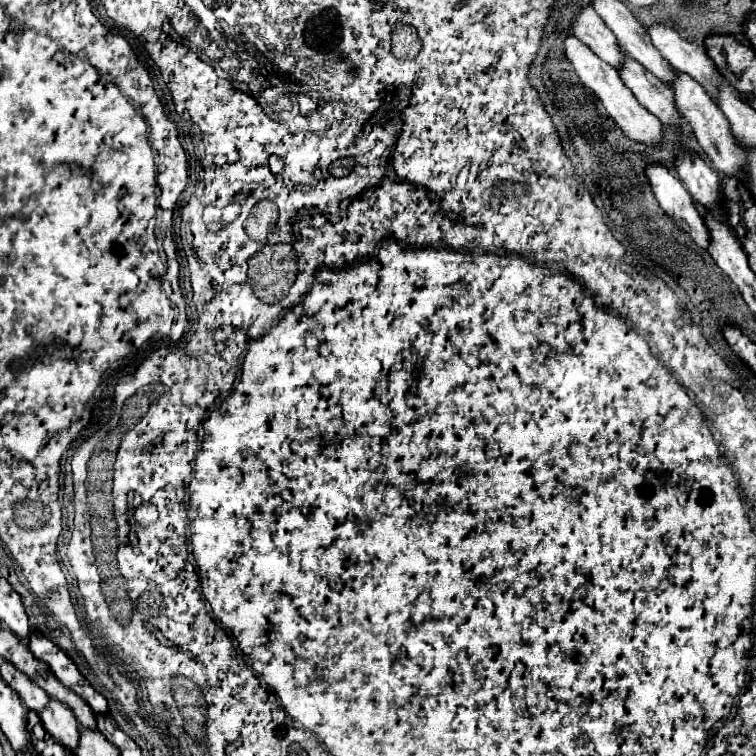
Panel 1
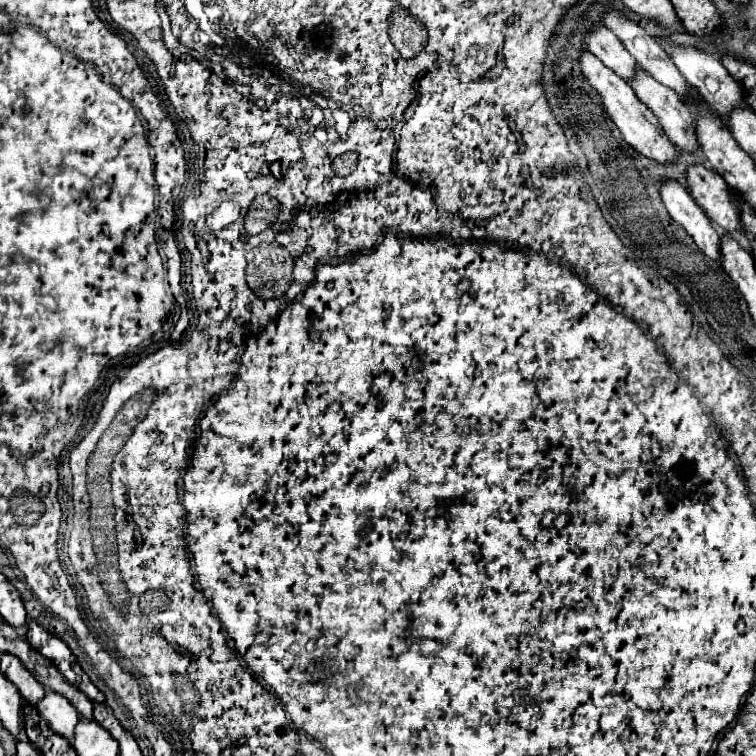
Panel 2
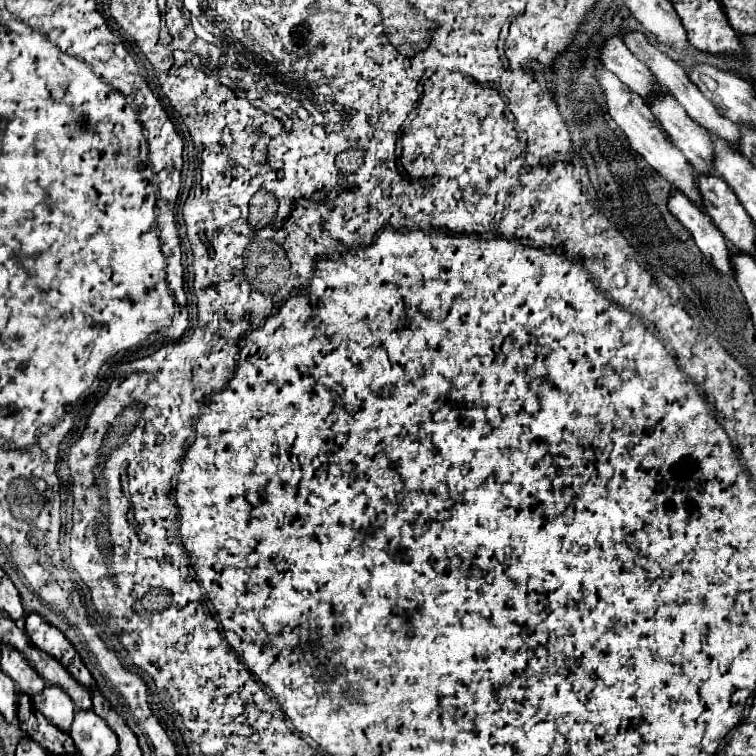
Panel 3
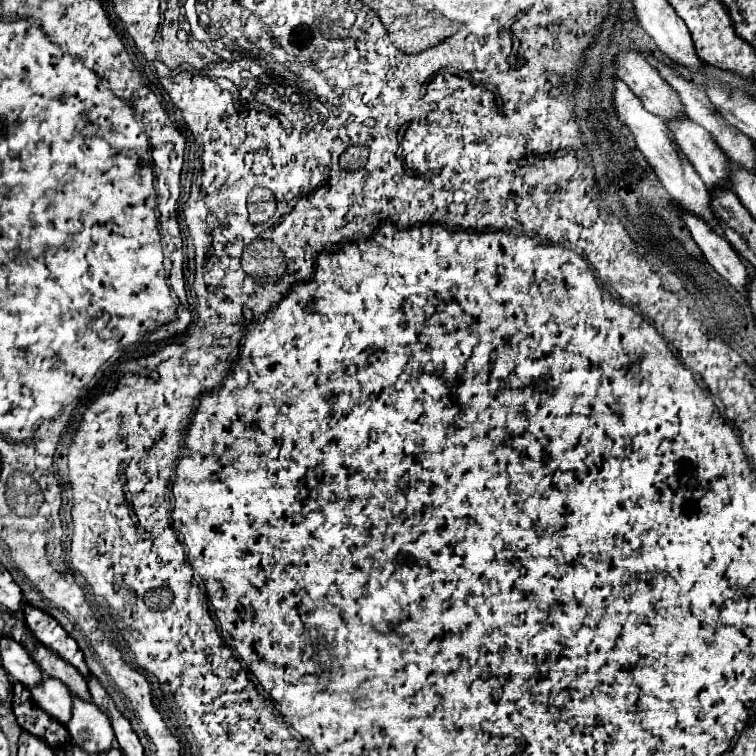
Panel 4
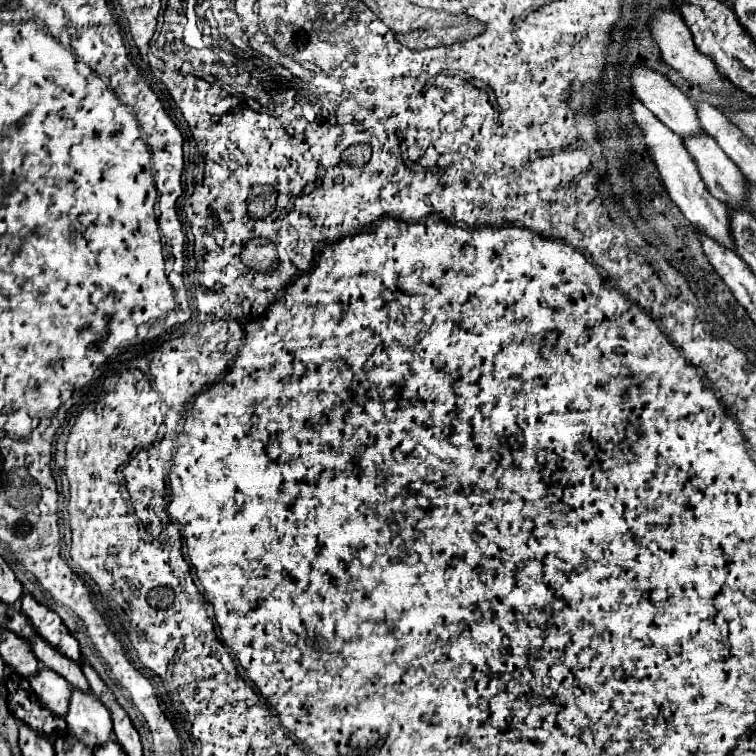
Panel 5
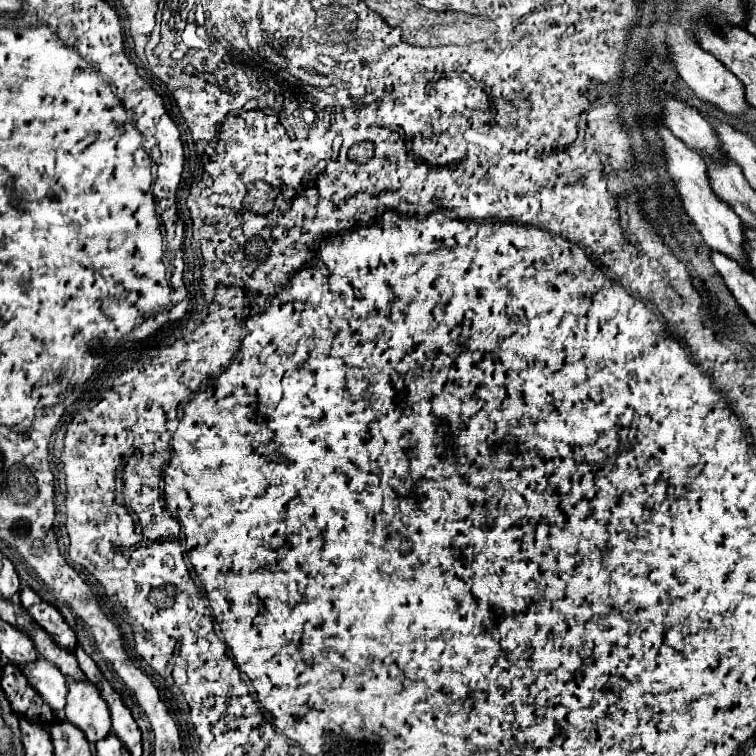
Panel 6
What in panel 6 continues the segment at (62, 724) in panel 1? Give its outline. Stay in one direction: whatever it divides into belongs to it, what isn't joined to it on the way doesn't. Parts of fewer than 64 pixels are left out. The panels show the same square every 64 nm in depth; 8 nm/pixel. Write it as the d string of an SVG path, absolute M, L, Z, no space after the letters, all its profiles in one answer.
M36 660L28 668L24 668L24 676L32 688L42 696L42 700L58 714L64 716L64 704L68 694L66 676L50 662Z

